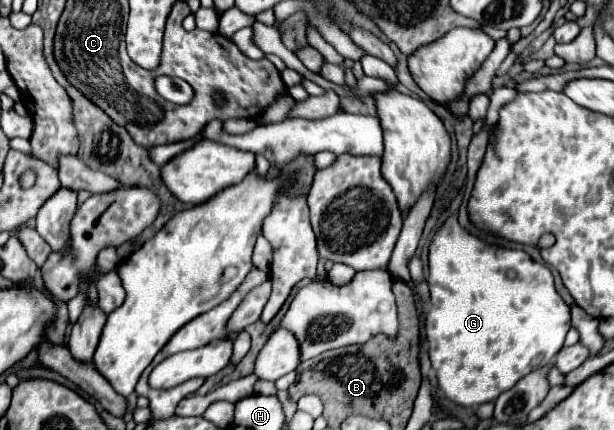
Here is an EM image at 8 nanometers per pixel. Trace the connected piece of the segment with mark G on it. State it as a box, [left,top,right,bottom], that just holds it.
[427,214,571,406]

